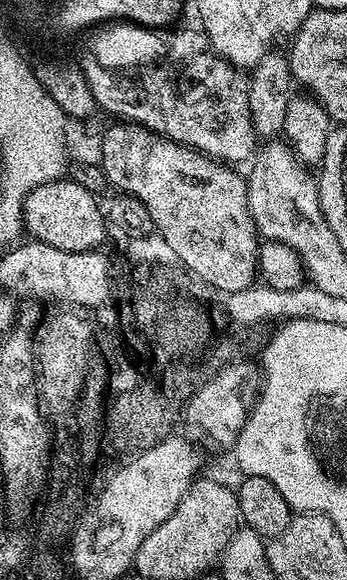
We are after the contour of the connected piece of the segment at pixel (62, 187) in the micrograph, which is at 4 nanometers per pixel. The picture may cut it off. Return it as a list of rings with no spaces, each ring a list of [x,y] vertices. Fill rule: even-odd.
[[[68,180],[51,181],[30,192],[25,201],[25,228],[35,240],[50,243],[50,247],[58,247],[58,251],[99,250],[104,241],[105,210],[86,186]]]

